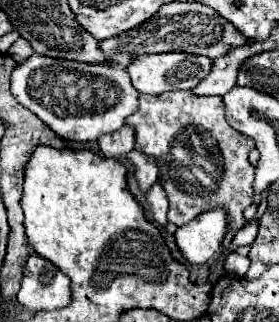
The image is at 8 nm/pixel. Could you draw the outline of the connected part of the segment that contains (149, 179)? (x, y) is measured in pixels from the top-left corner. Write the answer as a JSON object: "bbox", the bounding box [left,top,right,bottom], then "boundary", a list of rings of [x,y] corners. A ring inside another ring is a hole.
{"bbox":[127,150,159,194],"boundary":[[[139,150],[129,152],[127,158],[129,158],[129,162],[131,162],[133,170],[135,170],[135,178],[137,178],[137,184],[139,184],[139,188],[141,188],[141,192],[147,194],[149,188],[151,188],[151,186],[157,182],[157,178],[159,178],[159,168],[157,168],[157,164],[155,164],[155,158],[143,156]]]}

